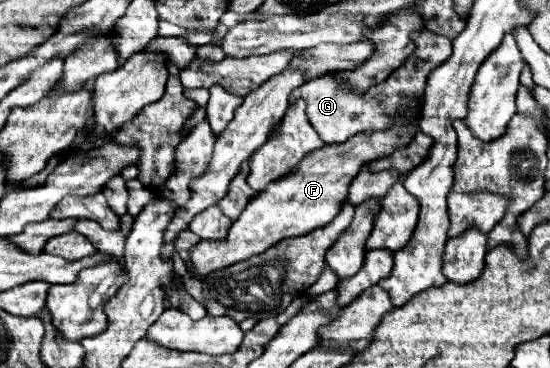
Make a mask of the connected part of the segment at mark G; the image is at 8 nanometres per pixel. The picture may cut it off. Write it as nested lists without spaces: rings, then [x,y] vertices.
[[[421,29],[421,31],[413,33],[411,41],[415,43],[413,55],[395,73],[391,73],[391,77],[387,81],[379,83],[377,87],[371,87],[367,93],[357,95],[351,89],[351,85],[339,83],[331,75],[323,75],[315,81],[303,83],[291,95],[291,103],[295,103],[297,99],[307,101],[307,119],[313,125],[313,129],[319,133],[319,137],[325,141],[325,145],[343,143],[349,137],[353,137],[357,133],[363,133],[363,131],[387,129],[387,125],[391,125],[391,117],[403,113],[411,99],[421,99],[423,97],[427,75],[437,65],[441,65],[451,55],[451,49],[453,49],[451,39],[435,35],[427,29]]]

